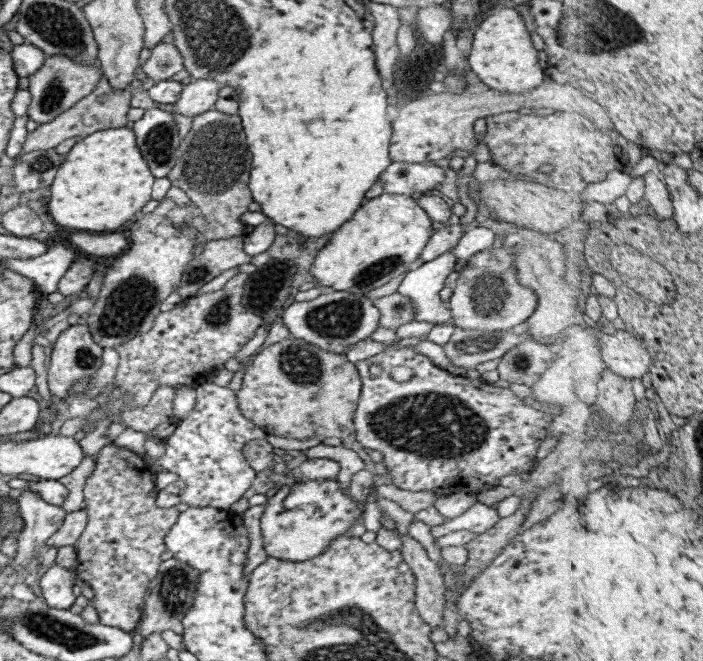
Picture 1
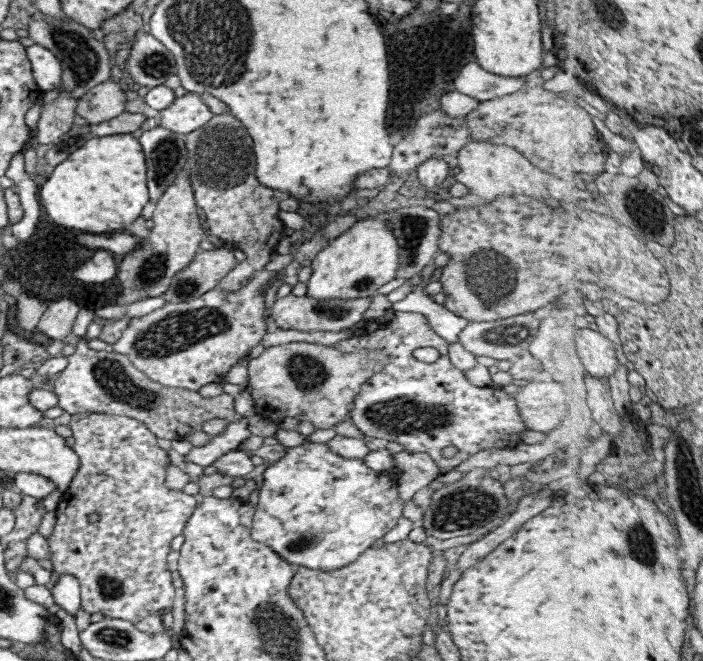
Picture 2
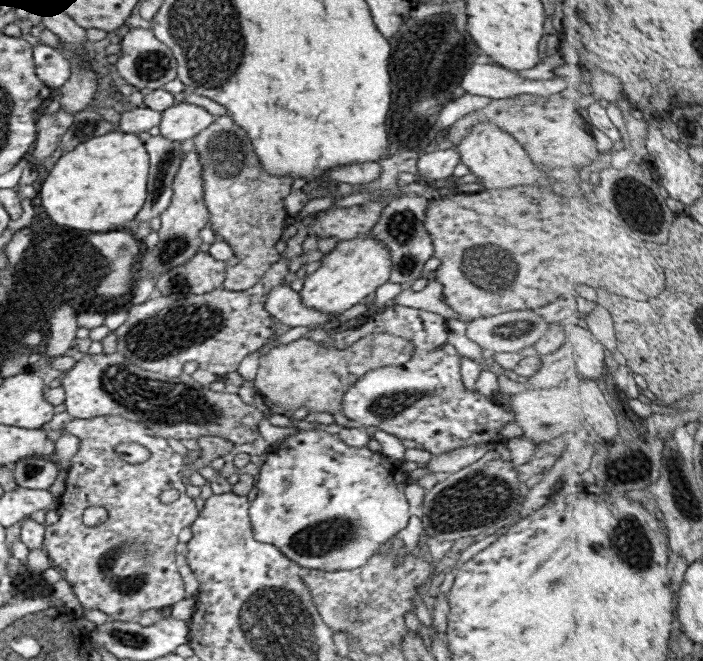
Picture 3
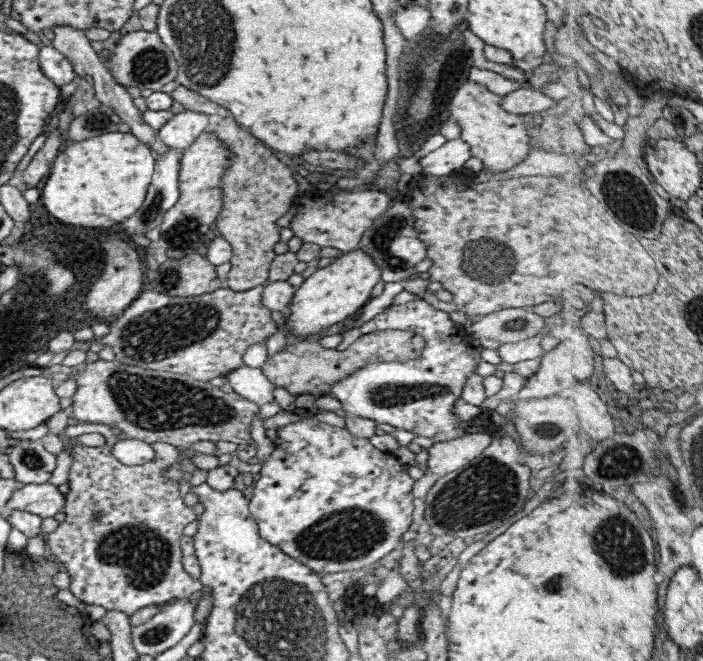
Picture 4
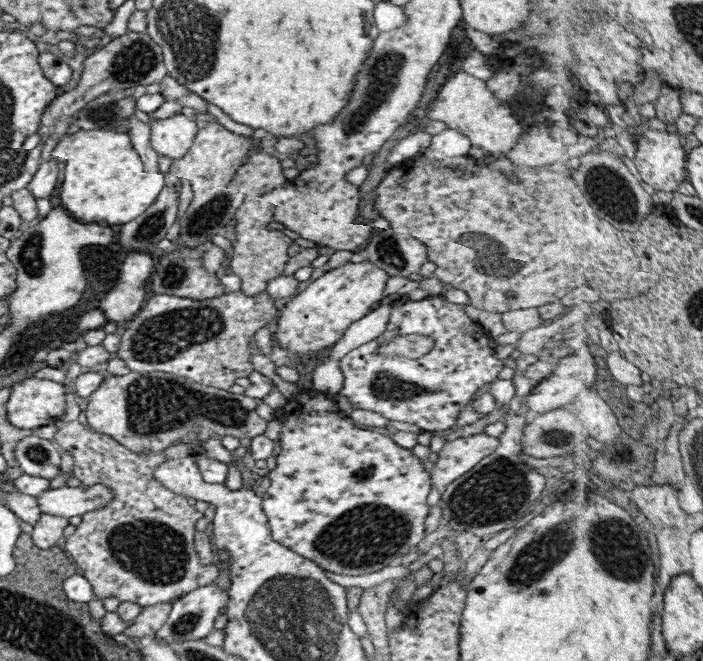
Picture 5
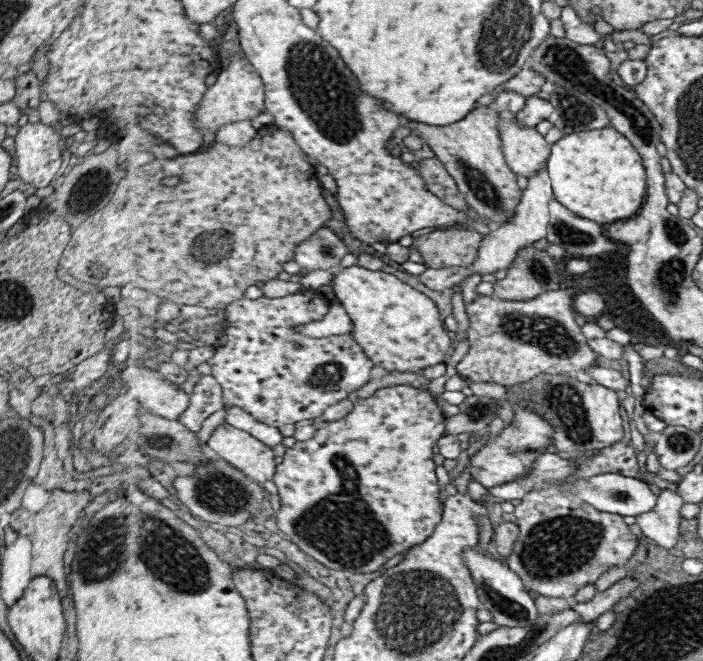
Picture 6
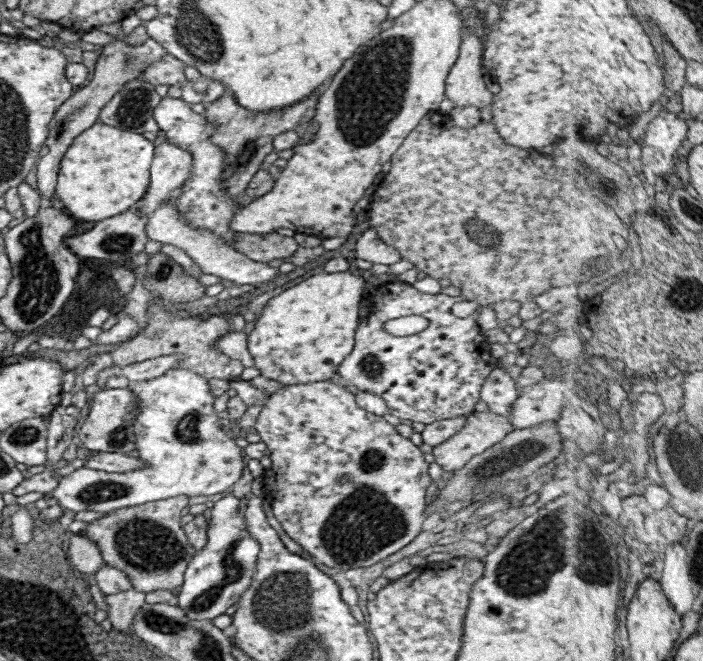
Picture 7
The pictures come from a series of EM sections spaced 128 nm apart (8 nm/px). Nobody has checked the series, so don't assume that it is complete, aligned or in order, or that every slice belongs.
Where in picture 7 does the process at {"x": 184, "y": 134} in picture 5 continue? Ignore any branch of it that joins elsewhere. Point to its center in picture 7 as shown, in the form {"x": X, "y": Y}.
{"x": 172, "y": 164}

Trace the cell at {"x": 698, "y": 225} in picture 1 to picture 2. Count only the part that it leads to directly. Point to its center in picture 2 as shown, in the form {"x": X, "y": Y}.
{"x": 686, "y": 185}

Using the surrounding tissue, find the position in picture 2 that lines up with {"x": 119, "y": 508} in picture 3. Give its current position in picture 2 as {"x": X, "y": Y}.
{"x": 119, "y": 508}

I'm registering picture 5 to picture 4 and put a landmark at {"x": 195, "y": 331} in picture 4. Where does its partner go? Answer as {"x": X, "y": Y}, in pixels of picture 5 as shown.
{"x": 205, "y": 333}

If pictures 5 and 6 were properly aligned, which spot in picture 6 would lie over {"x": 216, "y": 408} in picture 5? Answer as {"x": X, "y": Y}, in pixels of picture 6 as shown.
{"x": 496, "y": 406}

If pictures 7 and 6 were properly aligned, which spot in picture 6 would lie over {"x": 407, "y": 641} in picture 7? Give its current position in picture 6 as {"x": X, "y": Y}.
{"x": 295, "y": 641}

